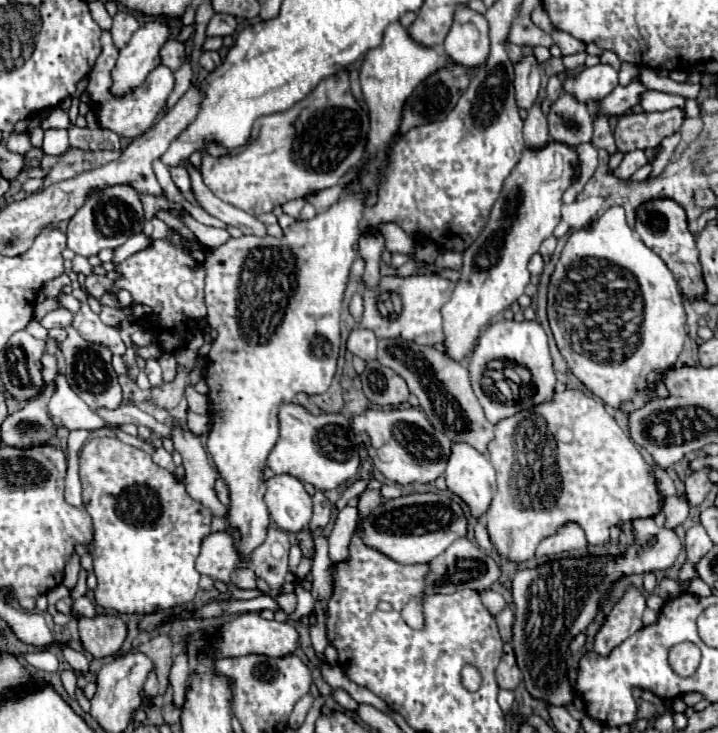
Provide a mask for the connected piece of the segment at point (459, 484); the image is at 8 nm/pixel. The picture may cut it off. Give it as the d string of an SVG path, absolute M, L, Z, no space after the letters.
M456 443L448 459L446 483L468 505L472 517L482 519L486 515L496 491L496 475L488 457L466 443Z

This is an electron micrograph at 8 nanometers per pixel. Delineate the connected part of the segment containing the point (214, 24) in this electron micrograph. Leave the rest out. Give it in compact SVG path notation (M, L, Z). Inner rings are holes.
M216 13L212 17L212 21L208 23L208 29L206 29L206 35L208 37L224 37L224 35L232 35L236 31L236 17L234 15L224 15L224 13Z

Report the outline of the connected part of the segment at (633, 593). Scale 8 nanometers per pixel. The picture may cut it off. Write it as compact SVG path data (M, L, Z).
M628 585L620 601L614 603L604 625L594 637L594 651L608 655L618 643L634 635L642 627L642 613L646 609L646 597L636 585Z

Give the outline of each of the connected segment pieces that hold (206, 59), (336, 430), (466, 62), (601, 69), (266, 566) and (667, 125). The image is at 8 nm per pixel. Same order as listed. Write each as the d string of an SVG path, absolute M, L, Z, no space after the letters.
M206 51L200 57L200 67L206 71L214 71L220 65L220 55L216 51Z
M288 403L280 411L280 441L268 455L268 467L278 475L286 473L312 483L320 491L344 485L360 467L358 445L350 421L342 413L310 415L302 405Z
M466 5L456 9L450 33L444 39L444 51L458 65L468 69L484 65L490 53L488 23L484 15L474 13Z
M598 63L594 67L586 67L578 75L566 75L562 89L570 93L576 101L588 105L604 99L618 85L618 71L610 65Z
M270 527L264 543L258 545L250 555L256 577L268 583L272 597L282 595L284 577L288 573L288 549L288 533L278 527Z
M682 109L654 111L654 113L626 113L620 117L614 139L620 153L634 149L656 149L664 137L674 135L684 121Z

